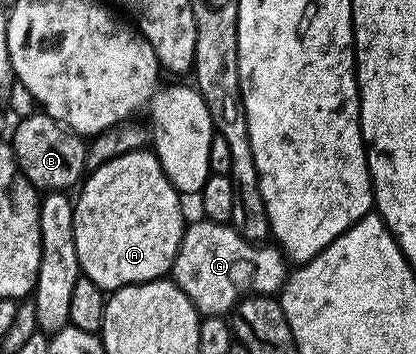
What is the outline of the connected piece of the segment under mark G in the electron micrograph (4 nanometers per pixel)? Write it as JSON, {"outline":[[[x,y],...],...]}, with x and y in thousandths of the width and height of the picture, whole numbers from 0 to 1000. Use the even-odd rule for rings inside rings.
{"outline":[[[486,624],[442,647],[406,777],[481,890],[546,893],[572,867],[577,842],[668,833],[695,771],[695,743],[668,695],[589,678],[543,627]]]}

